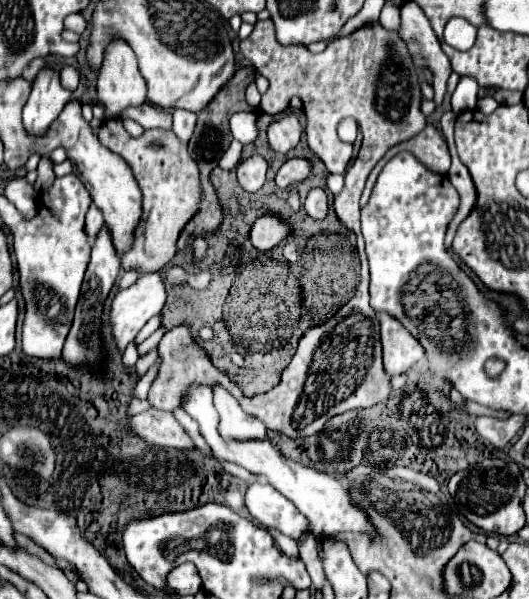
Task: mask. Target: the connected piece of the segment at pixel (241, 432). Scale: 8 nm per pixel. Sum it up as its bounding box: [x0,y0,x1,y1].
[214,387,266,441]

